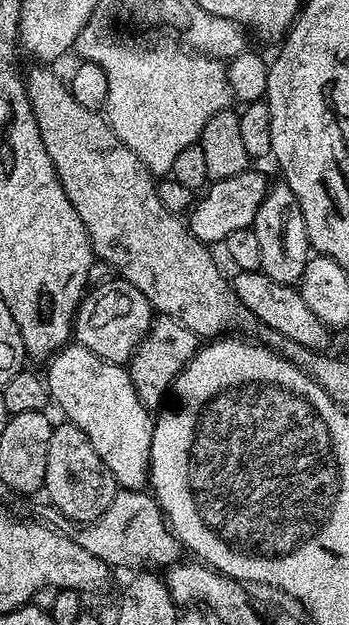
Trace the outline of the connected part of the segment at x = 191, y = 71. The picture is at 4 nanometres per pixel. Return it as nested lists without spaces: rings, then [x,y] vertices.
[[[95,18],[84,26],[73,47],[82,60],[91,60],[104,70],[108,78],[105,118],[116,138],[158,178],[169,177],[180,150],[199,143],[208,118],[232,104],[226,64],[187,50],[175,40],[166,36],[155,44],[121,40],[101,18]]]

